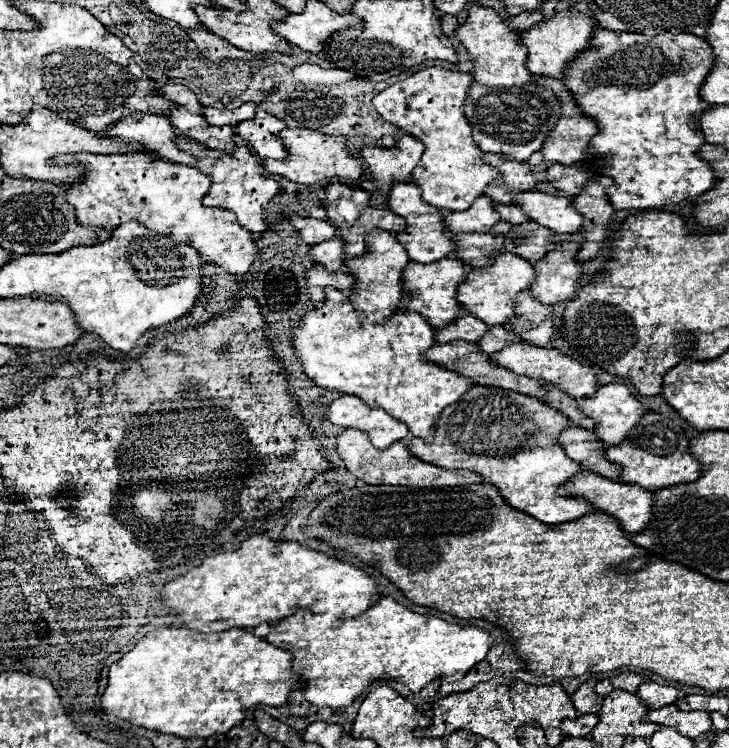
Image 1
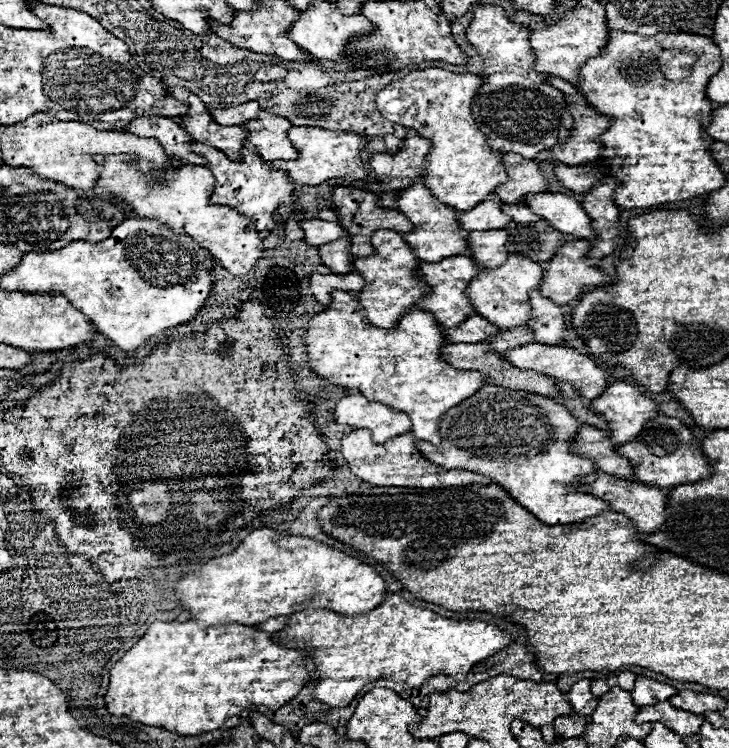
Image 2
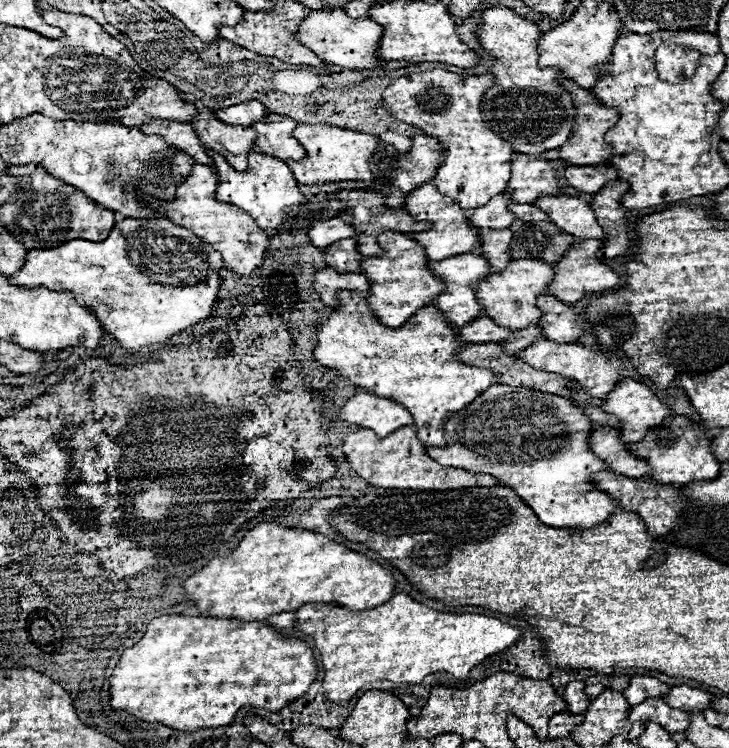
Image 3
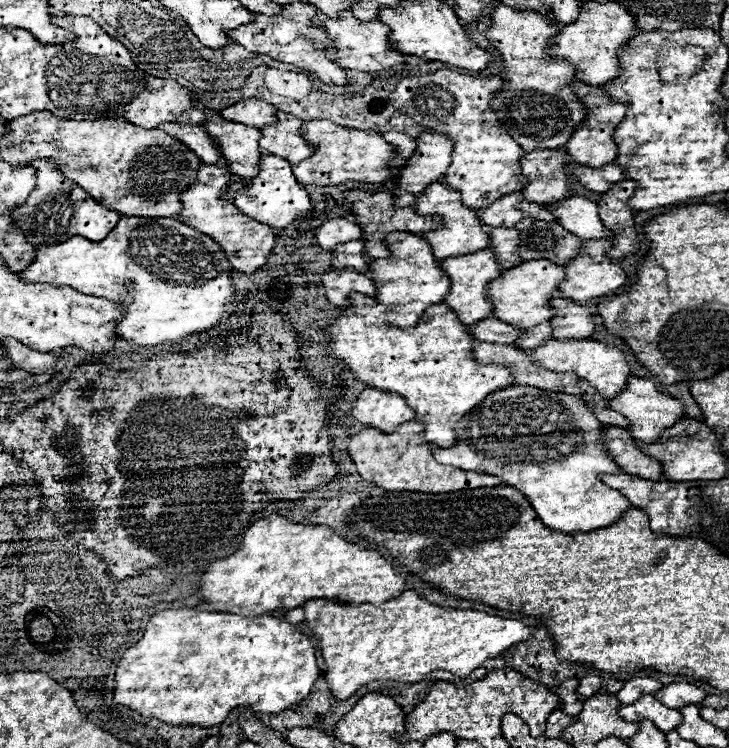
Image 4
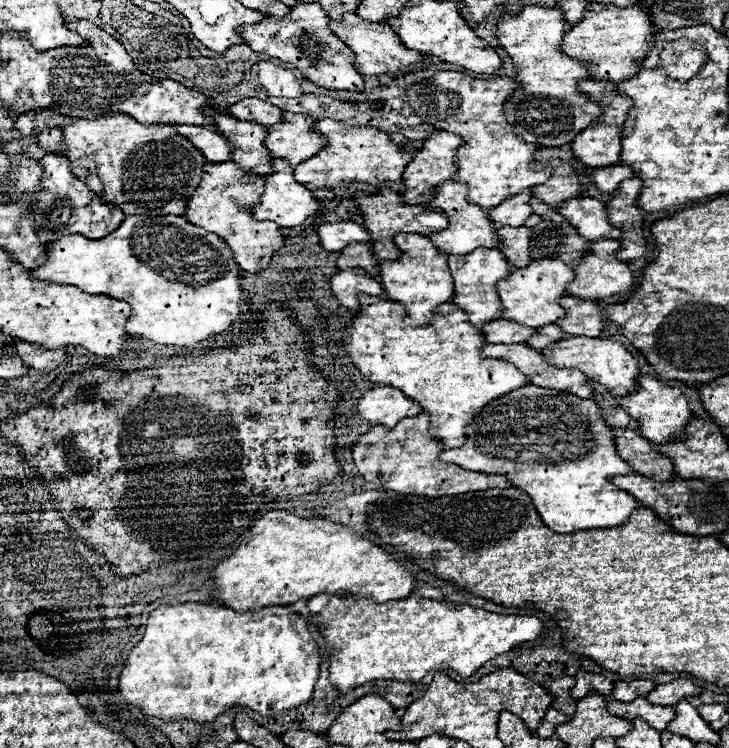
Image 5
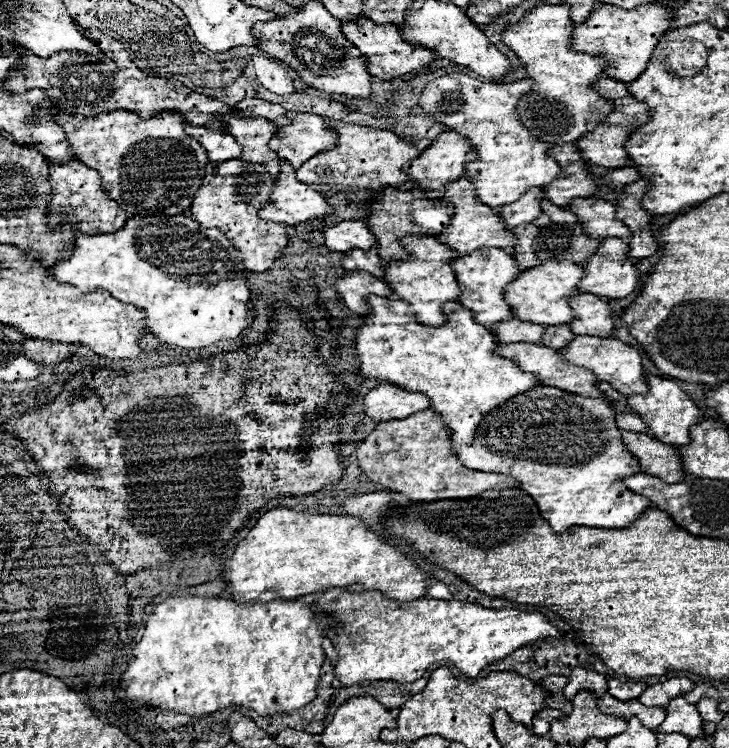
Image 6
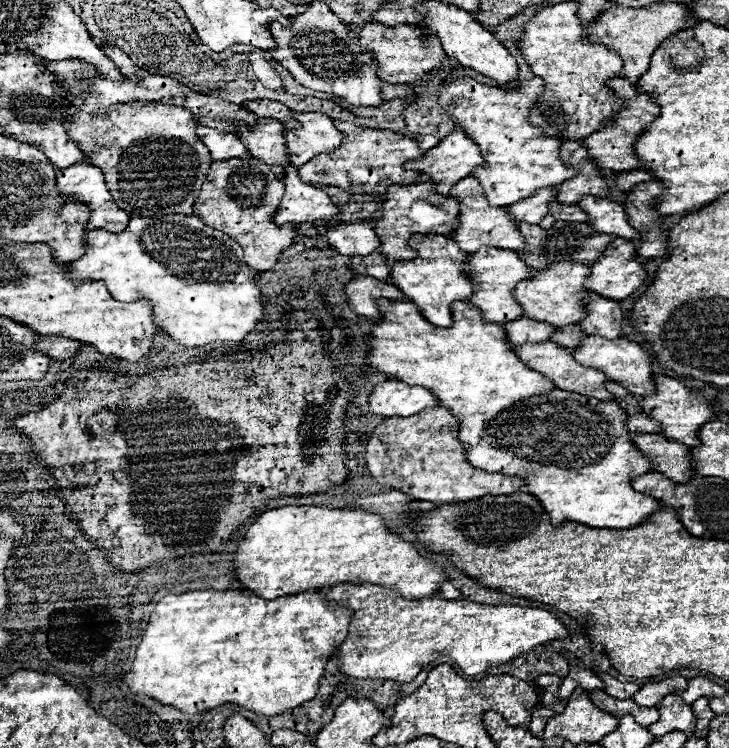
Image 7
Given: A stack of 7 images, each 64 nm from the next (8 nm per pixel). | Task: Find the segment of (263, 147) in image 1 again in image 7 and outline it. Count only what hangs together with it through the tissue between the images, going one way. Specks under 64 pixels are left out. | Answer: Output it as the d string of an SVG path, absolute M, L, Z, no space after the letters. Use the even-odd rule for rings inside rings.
M304 112L300 116L292 114L294 118L298 118L300 126L298 128L288 128L288 132L284 132L284 140L286 140L286 152L290 156L290 164L292 166L302 166L306 164L308 160L312 160L314 156L318 154L328 154L332 152L334 148L340 146L342 142L342 134L334 128L334 120L320 114L320 112Z

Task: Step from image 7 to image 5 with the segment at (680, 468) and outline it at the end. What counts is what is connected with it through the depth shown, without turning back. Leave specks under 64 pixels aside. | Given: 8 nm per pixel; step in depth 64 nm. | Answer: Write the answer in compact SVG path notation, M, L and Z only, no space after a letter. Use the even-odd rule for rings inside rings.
M614 428L614 440L618 448L618 456L632 464L634 474L642 474L656 482L674 480L672 462L664 454L654 452L654 444L638 436L634 430Z

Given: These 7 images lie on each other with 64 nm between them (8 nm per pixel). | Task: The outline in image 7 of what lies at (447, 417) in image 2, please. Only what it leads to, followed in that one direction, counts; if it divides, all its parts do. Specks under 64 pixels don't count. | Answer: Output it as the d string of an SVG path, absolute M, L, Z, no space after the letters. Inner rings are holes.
M554 388L548 396L532 396L532 400L512 404L508 412L500 412L500 416L488 424L488 432L480 438L480 444L466 446L466 460L474 468L486 472L524 478L528 492L542 504L554 526L566 520L590 528L634 528L646 522L662 506L648 496L640 496L640 492L634 492L630 486L630 480L650 472L650 462L634 448L632 434L624 428L626 418L628 414L612 400L604 402Z

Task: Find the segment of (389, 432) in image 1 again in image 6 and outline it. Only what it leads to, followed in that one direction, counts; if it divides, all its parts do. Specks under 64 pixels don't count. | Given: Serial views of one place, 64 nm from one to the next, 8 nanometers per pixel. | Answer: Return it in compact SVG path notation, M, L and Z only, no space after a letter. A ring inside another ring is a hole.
M378 384L364 396L364 412L372 420L402 420L428 408L428 398L420 392L406 392L394 384Z

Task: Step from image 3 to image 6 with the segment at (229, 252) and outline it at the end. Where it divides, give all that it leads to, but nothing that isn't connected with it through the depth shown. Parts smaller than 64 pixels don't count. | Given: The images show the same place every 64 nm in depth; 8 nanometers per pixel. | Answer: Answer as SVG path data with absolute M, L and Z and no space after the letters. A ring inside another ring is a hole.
M242 160L208 162L204 182L198 188L190 210L192 220L196 220L202 228L218 228L224 232L224 236L228 236L228 240L232 240L232 246L240 250L246 270L266 272L272 268L276 252L288 246L288 234L284 224L258 218L258 208L268 202L274 180L268 172L258 174L256 170L264 170L264 166L248 164Z

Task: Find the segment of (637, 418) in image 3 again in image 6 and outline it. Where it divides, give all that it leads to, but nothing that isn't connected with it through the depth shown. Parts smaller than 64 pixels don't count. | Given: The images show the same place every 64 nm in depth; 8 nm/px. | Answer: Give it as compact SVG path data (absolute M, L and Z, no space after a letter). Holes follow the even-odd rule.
M646 374L644 378L648 384L648 392L640 394L640 396L630 396L628 406L648 424L648 436L652 436L664 444L674 444L674 446L688 444L690 442L690 426L694 426L702 420L702 412L694 406L694 402L688 398L688 394L684 394L680 390L680 386L676 382L670 382L660 376L652 376L652 374ZM656 404L664 412L656 412Z

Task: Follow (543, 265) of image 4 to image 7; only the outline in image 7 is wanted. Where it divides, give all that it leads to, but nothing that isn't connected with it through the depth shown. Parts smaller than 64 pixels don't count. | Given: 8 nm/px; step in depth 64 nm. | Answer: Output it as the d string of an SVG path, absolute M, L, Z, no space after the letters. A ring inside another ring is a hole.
M552 262L552 268L544 268L544 272L536 272L528 280L522 280L514 288L514 298L522 306L522 318L532 318L538 322L548 322L556 328L566 324L580 322L586 314L582 308L582 298L588 294L584 288L584 280L588 278L588 264L576 262Z

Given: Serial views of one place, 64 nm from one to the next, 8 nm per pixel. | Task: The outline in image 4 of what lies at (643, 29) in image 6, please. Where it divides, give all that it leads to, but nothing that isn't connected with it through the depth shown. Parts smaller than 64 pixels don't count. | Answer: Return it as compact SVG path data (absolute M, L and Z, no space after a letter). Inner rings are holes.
M584 2L578 18L572 24L562 26L560 32L556 34L556 40L552 44L548 44L548 56L556 56L556 60L572 60L572 64L576 64L576 80L578 82L604 84L618 76L620 64L616 58L616 52L620 50L620 46L628 44L636 34L638 34L638 30L634 28L634 18L626 12L626 8L622 4L618 4L618 2Z

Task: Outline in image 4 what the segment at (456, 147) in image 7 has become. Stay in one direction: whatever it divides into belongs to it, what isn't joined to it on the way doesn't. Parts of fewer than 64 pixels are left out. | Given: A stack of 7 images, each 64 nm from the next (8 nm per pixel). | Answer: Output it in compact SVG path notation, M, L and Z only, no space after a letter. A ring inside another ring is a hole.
M424 132L424 136L418 136L414 154L406 160L406 166L396 178L398 188L410 194L420 194L428 184L438 182L450 164L452 146L452 140L444 134Z

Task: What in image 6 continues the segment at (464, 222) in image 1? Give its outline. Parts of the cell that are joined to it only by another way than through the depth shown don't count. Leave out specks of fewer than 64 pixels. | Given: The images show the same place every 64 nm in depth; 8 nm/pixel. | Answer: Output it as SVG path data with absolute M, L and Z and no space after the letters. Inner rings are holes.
M530 188L524 196L520 196L520 200L500 206L498 208L500 218L510 228L520 226L520 224L530 224L534 218L538 218L542 214L540 212L540 200L542 200L542 190Z

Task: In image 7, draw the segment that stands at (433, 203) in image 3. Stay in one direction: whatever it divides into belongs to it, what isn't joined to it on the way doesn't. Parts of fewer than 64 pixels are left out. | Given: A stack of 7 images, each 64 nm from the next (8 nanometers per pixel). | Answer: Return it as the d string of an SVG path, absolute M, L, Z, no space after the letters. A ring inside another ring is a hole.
M468 176L468 180L460 180L460 184L454 184L450 196L460 200L460 220L456 220L456 232L450 232L448 236L460 246L460 250L474 254L482 246L494 246L494 248L516 250L516 252L524 248L524 238L520 236L516 224L508 218L506 208L490 206L476 178Z

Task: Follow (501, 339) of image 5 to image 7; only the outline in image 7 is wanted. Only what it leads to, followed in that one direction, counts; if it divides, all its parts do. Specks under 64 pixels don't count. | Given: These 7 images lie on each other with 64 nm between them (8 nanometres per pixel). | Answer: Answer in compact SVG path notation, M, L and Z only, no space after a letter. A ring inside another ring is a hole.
M520 318L514 322L504 324L504 332L506 332L506 340L510 344L540 344L552 338L552 334L556 332L556 328L552 328L550 324L544 322L536 322L536 320L528 320L528 318Z

